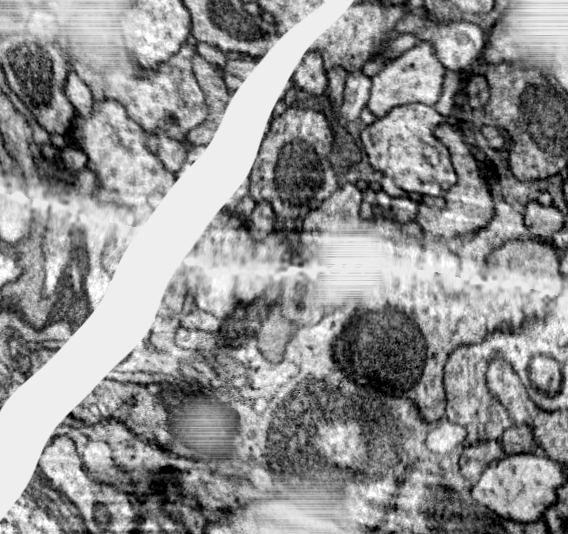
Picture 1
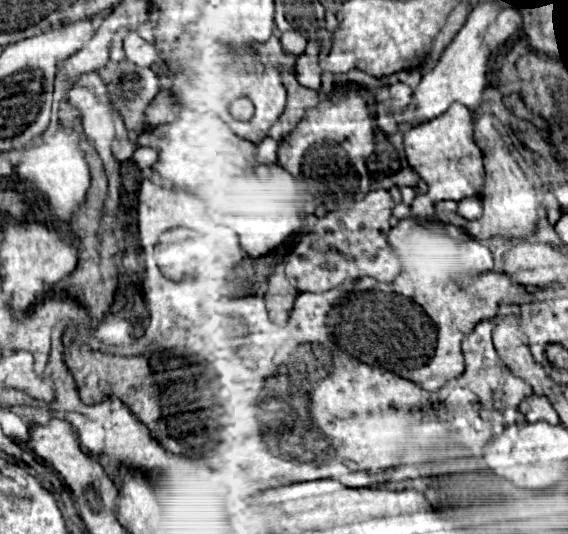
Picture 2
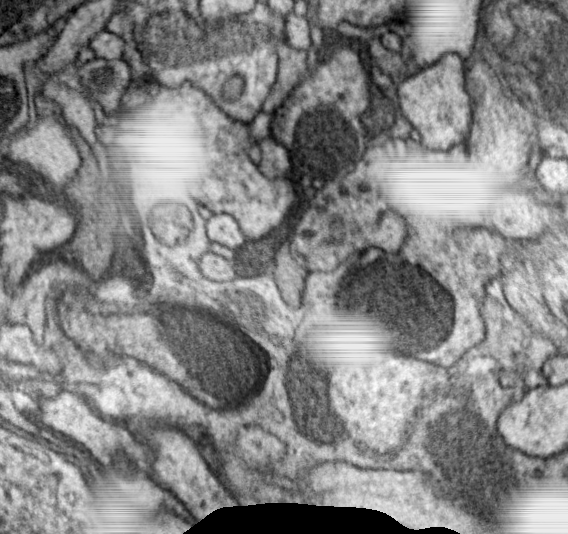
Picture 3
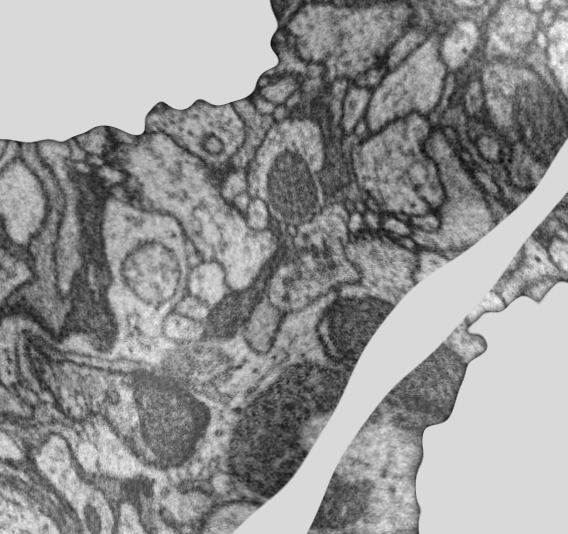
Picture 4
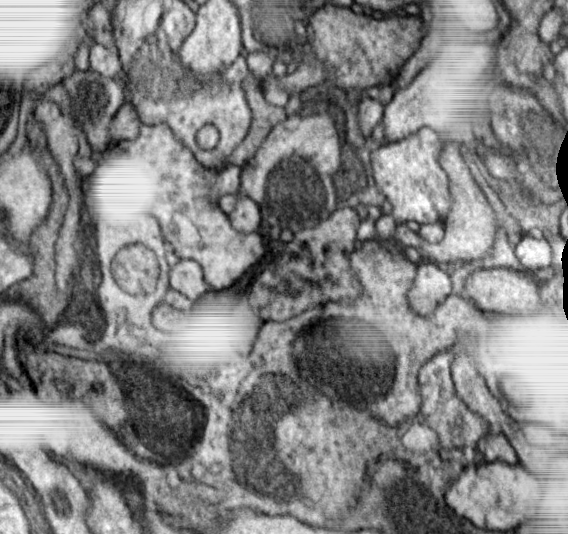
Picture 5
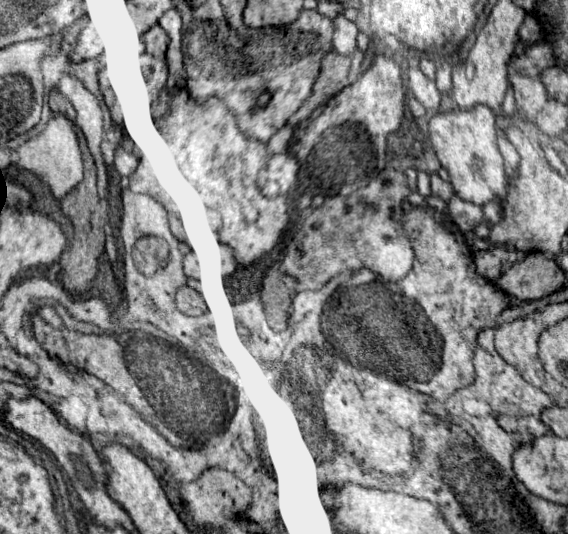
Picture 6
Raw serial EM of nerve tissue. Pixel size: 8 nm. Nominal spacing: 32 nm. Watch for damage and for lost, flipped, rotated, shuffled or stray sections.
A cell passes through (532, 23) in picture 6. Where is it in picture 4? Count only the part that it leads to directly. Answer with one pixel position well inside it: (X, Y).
(463, 39)

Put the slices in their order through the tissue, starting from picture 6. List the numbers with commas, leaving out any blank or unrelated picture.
6, 3, 2, 5, 4, 1

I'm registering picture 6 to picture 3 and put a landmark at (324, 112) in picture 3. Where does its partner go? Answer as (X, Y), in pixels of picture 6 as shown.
(353, 122)

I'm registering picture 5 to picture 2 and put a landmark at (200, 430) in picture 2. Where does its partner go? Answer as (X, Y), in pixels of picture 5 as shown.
(167, 437)

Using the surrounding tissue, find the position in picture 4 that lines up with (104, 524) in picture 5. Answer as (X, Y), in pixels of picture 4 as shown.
(124, 532)

